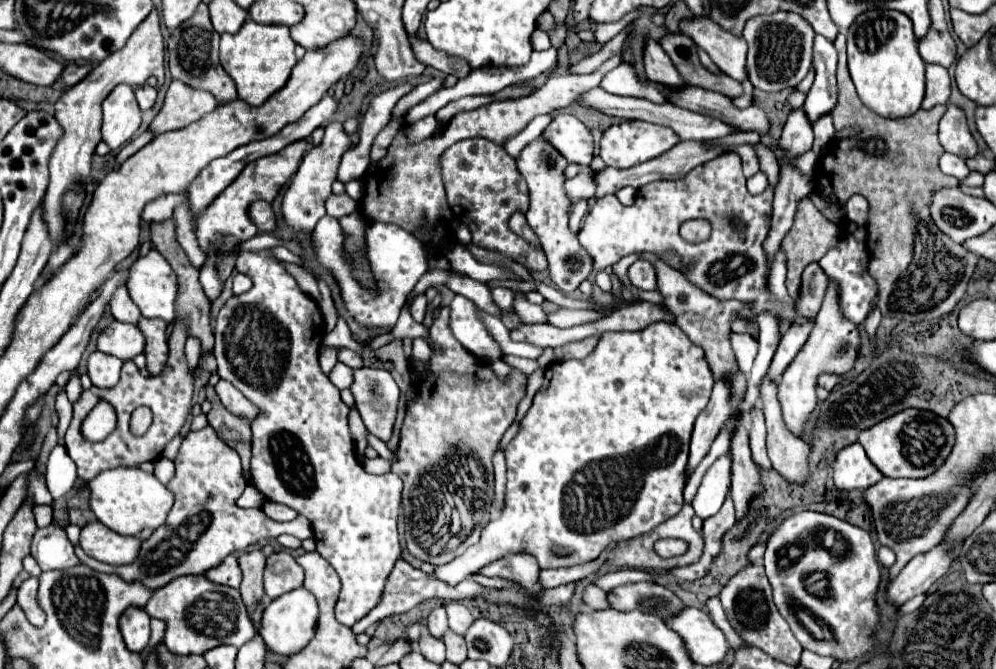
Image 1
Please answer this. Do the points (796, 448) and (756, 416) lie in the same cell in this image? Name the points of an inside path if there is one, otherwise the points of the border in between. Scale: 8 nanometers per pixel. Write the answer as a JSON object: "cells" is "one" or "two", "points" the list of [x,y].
{"cells":"two","points":[[758,405],[763,410],[764,413],[764,420],[766,423],[766,448],[768,451],[769,459],[772,463],[772,468]]}

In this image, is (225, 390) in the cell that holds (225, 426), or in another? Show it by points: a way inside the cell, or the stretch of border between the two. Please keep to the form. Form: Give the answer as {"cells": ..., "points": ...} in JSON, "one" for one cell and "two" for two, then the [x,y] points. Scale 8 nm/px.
{"cells":"two","points":[[214,387],[221,403],[228,409],[228,412],[234,413],[234,416],[243,416],[250,422]]}

